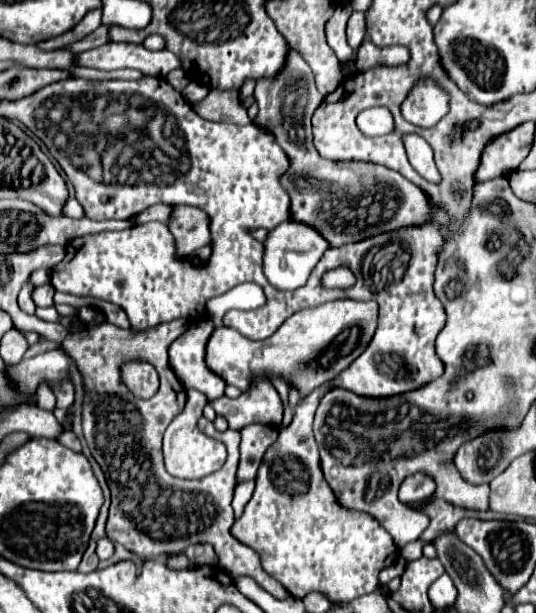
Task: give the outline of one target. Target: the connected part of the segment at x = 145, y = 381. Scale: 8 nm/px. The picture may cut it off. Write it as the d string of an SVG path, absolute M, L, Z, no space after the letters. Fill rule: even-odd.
M143 359L123 363L121 376L129 391L133 391L133 395L137 395L139 399L149 399L157 392L157 371Z

